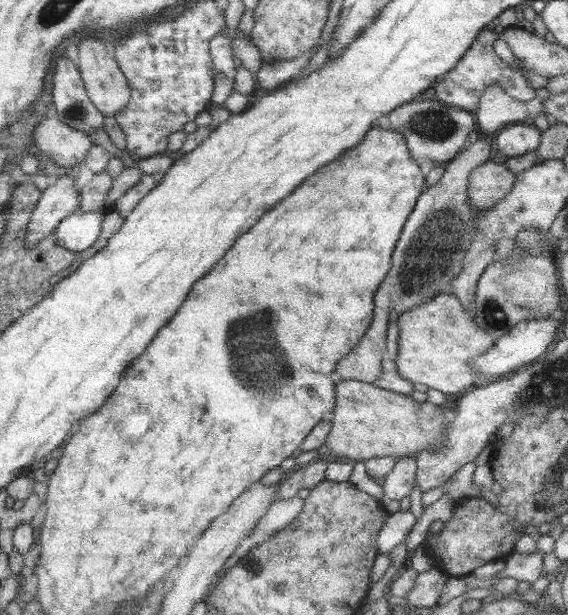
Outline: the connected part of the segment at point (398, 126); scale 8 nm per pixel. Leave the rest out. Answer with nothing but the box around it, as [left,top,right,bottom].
[374,96,477,162]

